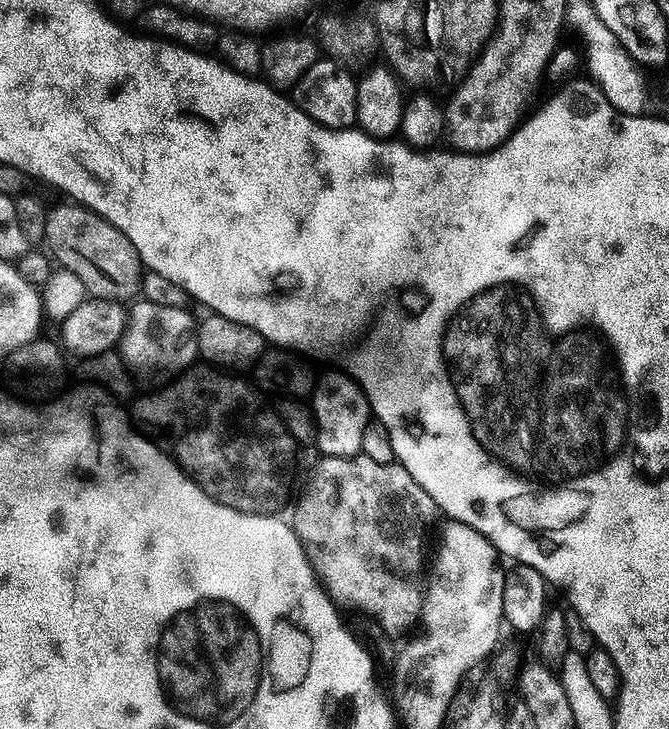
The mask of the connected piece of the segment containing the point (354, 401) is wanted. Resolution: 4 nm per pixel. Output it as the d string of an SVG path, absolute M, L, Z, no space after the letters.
M332 370L329 376L321 380L319 377L310 393L310 411L316 421L314 444L321 448L324 456L354 456L360 452L370 409L363 388L351 376L340 370Z

